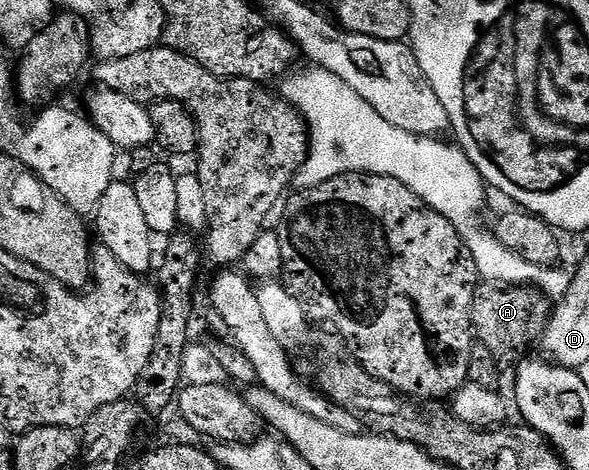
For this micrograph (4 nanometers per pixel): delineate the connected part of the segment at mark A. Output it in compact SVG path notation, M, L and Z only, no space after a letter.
M494 282L480 283L475 290L471 307L471 327L476 341L490 354L503 370L514 369L528 355L531 344L538 345L547 331L553 311L552 301L538 287L504 286Z

